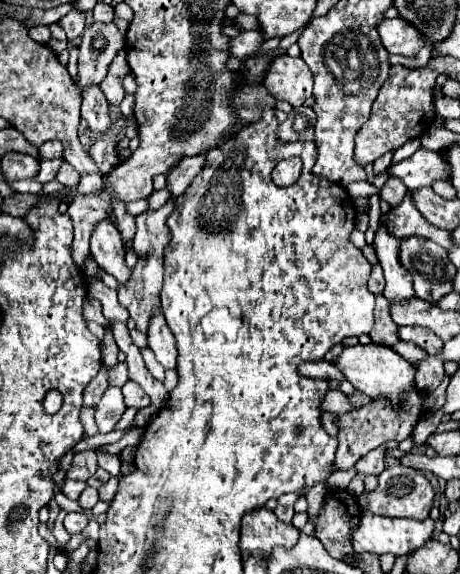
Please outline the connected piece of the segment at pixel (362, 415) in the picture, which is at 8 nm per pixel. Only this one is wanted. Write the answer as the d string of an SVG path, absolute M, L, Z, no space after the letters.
M415 391L415 393L411 393L411 397L407 397L407 405L403 405L403 413L395 413L395 409L391 409L391 405L387 405L387 401L371 401L365 407L339 415L339 435L337 435L339 447L337 447L337 455L335 455L335 467L341 471L347 471L347 469L355 467L355 463L361 457L365 457L371 449L379 447L381 443L385 443L385 441L399 443L399 441L407 439L421 417L421 405L423 405L423 393Z

